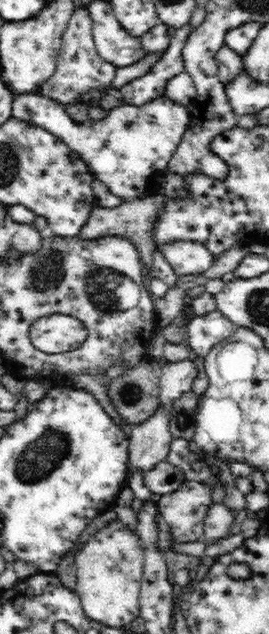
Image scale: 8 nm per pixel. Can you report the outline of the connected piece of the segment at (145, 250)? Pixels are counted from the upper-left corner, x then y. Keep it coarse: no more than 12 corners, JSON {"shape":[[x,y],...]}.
{"shape":[[159,194],[96,206],[79,238],[122,236],[135,244],[153,278],[154,226],[165,207]]}

